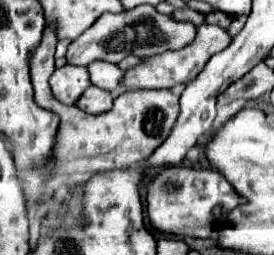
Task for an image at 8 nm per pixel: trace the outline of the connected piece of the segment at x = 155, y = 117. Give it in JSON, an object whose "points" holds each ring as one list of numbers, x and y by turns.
{"points":[[47,23,43,29,41,43,29,55,31,81,35,89,35,101,40,107,53,111,61,117,57,143,55,143,55,159,49,167,51,177,63,181,69,173,105,173,113,169,131,167,145,157,153,155,153,151,167,139,177,117,179,117,179,97,173,91,129,91,115,97,113,107,99,115,87,115,75,105,63,105,53,97,47,79,51,71,55,71,55,35,57,25]]}

